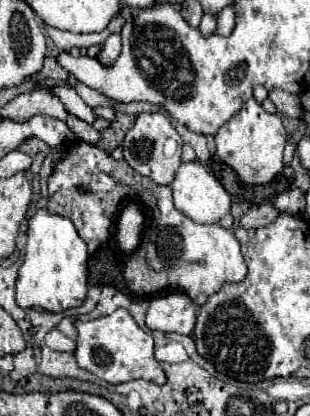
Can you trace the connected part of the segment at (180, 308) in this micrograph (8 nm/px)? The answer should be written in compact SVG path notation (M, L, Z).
M171 293L151 301L145 321L151 331L191 335L195 319L197 319L195 303L183 293Z

